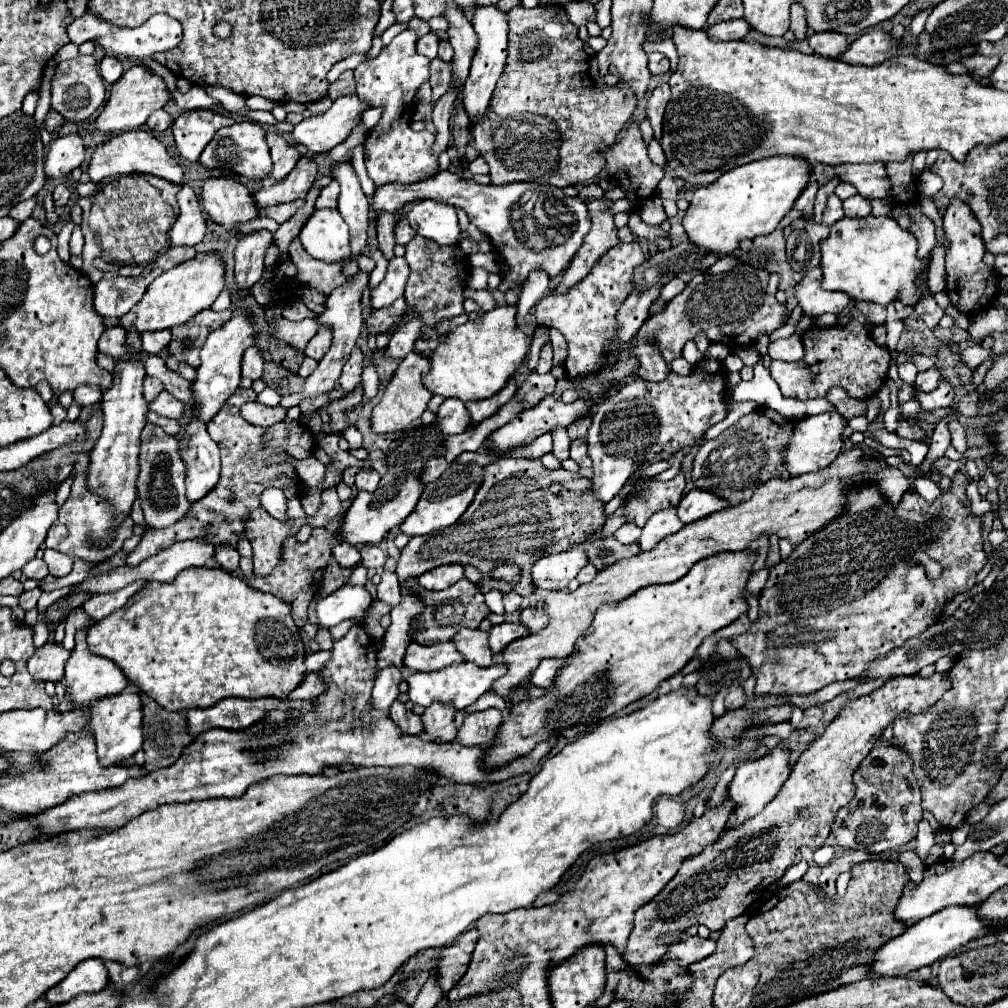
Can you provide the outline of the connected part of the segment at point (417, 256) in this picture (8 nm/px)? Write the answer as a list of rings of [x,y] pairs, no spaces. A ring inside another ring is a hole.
[[[415,235],[413,240],[405,246],[405,260],[411,268],[407,288],[405,288],[405,300],[407,310],[415,310],[415,314],[421,314],[423,318],[423,332],[421,338],[415,342],[415,352],[421,352],[423,356],[431,356],[433,348],[441,344],[443,336],[435,334],[435,324],[443,318],[461,316],[463,310],[463,290],[467,286],[467,274],[469,274],[469,262],[467,256],[459,246],[437,246],[431,240]]]

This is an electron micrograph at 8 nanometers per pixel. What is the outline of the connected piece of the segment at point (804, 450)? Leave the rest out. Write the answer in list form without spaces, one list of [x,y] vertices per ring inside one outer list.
[[[825,412],[825,414],[807,416],[807,418],[797,420],[791,442],[783,450],[783,466],[787,468],[787,472],[791,476],[803,476],[803,474],[819,472],[819,470],[827,468],[839,456],[839,452],[843,448],[841,434],[843,434],[845,424],[847,424],[847,420],[837,412]]]

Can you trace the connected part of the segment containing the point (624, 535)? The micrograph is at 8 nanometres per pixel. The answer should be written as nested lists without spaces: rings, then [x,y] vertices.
[[[623,524],[613,536],[623,544],[633,544],[637,536],[641,536],[641,528],[637,528],[635,524]]]

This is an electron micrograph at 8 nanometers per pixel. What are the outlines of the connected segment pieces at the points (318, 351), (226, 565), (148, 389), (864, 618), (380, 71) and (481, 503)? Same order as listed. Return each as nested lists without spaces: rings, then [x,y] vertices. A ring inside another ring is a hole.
[[[319,324],[317,334],[309,340],[309,344],[307,344],[307,348],[305,348],[305,356],[311,356],[311,358],[315,358],[315,360],[321,360],[321,356],[323,356],[323,354],[329,350],[329,346],[331,346],[331,338],[333,338],[331,328]]]
[[[221,546],[215,550],[215,558],[221,564],[221,568],[227,572],[235,572],[239,568],[239,552],[235,548]]]
[[[145,376],[145,382],[143,382],[143,396],[147,402],[155,400],[157,394],[163,390],[163,384],[157,380],[157,378],[151,378],[151,376]]]
[[[957,470],[951,478],[949,490],[941,492],[935,502],[927,502],[911,490],[905,492],[901,504],[897,506],[889,504],[887,496],[883,496],[873,482],[851,486],[845,492],[847,500],[841,516],[833,518],[825,528],[805,538],[795,546],[787,560],[781,560],[769,570],[765,590],[759,596],[757,622],[753,622],[749,632],[731,638],[731,644],[749,662],[757,680],[755,696],[811,694],[831,682],[857,678],[875,658],[899,648],[909,638],[919,636],[935,624],[937,616],[941,618],[941,610],[947,600],[969,592],[977,584],[975,578],[987,562],[987,552],[983,522],[981,516],[971,512],[971,502],[965,494],[967,486],[969,478]],[[913,550],[925,550],[931,560],[939,562],[943,566],[941,576],[931,580],[923,566],[919,568],[911,562],[909,554]],[[919,594],[923,594],[921,604],[917,604]]]
[[[406,29],[394,37],[389,46],[381,50],[375,60],[363,62],[355,68],[357,96],[369,106],[381,106],[383,114],[377,126],[363,142],[365,166],[375,186],[399,182],[411,184],[425,180],[437,172],[437,158],[429,156],[429,144],[433,144],[431,132],[411,130],[411,104],[421,84],[429,80],[429,58],[419,56],[416,50],[418,36]]]
[[[497,458],[483,468],[483,482],[465,510],[465,514],[449,528],[433,532],[429,536],[415,536],[401,550],[395,574],[399,584],[405,586],[409,578],[421,576],[441,564],[471,564],[487,576],[487,584],[479,584],[481,592],[497,588],[507,592],[509,588],[521,596],[533,592],[529,584],[529,564],[541,556],[551,556],[573,548],[583,542],[589,534],[603,526],[605,514],[599,500],[567,500],[565,494],[551,494],[549,486],[557,478],[563,492],[571,488],[589,488],[589,480],[563,468],[547,470],[541,460],[535,458]],[[501,564],[515,564],[521,570],[519,584],[507,584],[505,580],[493,578],[491,572]]]

